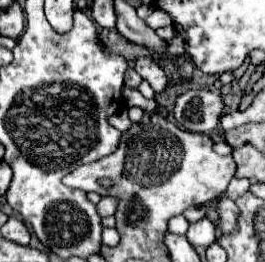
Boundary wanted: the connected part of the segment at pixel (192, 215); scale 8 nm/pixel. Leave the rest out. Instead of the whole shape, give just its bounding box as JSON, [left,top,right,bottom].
[183,200,217,222]

